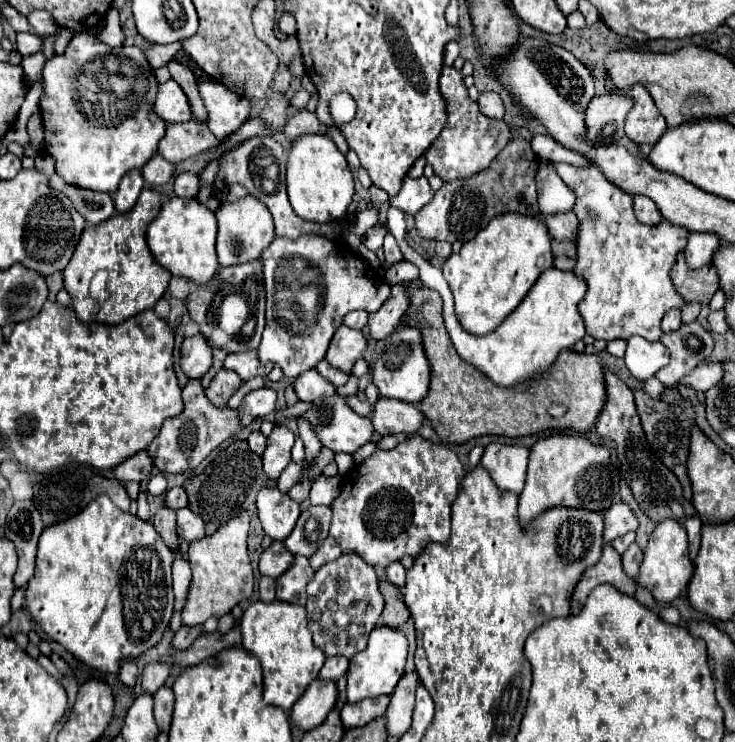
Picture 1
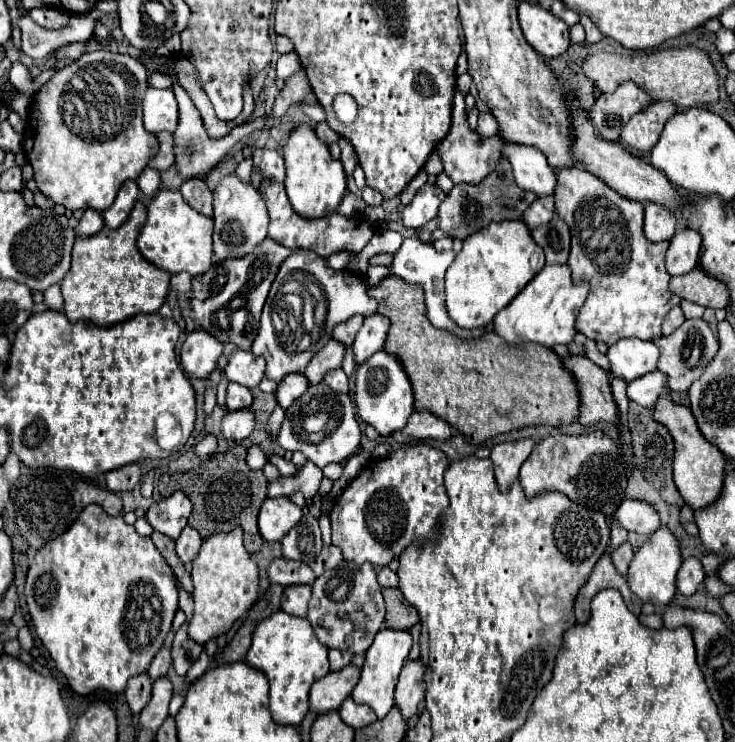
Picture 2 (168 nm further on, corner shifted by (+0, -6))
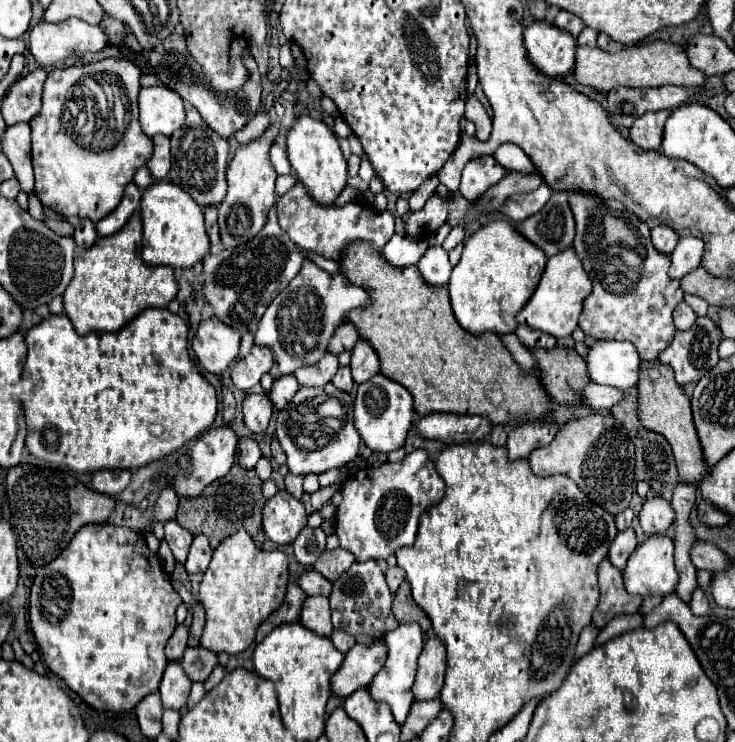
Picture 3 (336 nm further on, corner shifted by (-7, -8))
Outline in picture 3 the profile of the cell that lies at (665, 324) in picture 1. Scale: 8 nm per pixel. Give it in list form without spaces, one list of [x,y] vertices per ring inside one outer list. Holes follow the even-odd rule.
[[[680,303],[680,305],[674,309],[674,327],[676,327],[678,331],[690,329],[694,321],[696,321],[696,313],[694,313],[686,303]]]

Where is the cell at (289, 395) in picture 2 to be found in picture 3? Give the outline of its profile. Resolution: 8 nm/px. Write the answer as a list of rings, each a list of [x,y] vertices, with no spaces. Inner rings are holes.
[[[286,375],[286,377],[274,381],[274,387],[268,397],[276,409],[282,409],[282,407],[286,407],[286,403],[290,403],[290,399],[296,395],[298,389],[300,389],[298,379],[294,379],[294,375]]]

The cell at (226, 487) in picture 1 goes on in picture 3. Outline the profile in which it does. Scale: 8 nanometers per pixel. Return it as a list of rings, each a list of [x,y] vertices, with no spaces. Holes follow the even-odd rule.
[[[236,453],[236,461],[232,469],[222,479],[216,479],[214,483],[206,485],[198,497],[180,497],[176,521],[182,527],[186,527],[192,535],[200,535],[200,533],[206,535],[214,549],[224,537],[234,535],[238,529],[246,529],[254,539],[256,547],[262,547],[262,543],[266,541],[262,529],[264,503],[266,499],[262,495],[262,479],[256,475],[256,469],[244,471],[238,463],[238,453]]]

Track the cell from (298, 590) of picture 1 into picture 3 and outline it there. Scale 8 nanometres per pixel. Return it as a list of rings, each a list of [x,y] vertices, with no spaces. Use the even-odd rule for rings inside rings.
[[[308,597],[302,605],[300,611],[300,623],[324,637],[332,633],[330,625],[330,607],[328,607],[328,597]]]

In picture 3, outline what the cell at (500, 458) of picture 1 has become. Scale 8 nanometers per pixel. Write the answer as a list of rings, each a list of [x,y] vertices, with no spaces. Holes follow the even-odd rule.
[[[546,421],[546,423],[522,423],[514,427],[508,433],[506,449],[508,449],[508,461],[526,459],[534,449],[548,445],[558,431],[558,425]]]

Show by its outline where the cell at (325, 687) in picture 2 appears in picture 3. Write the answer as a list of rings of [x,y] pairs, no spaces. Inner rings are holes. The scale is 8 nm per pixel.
[[[384,641],[372,645],[354,645],[342,661],[342,667],[332,675],[332,695],[346,699],[358,689],[366,689],[386,659]]]

